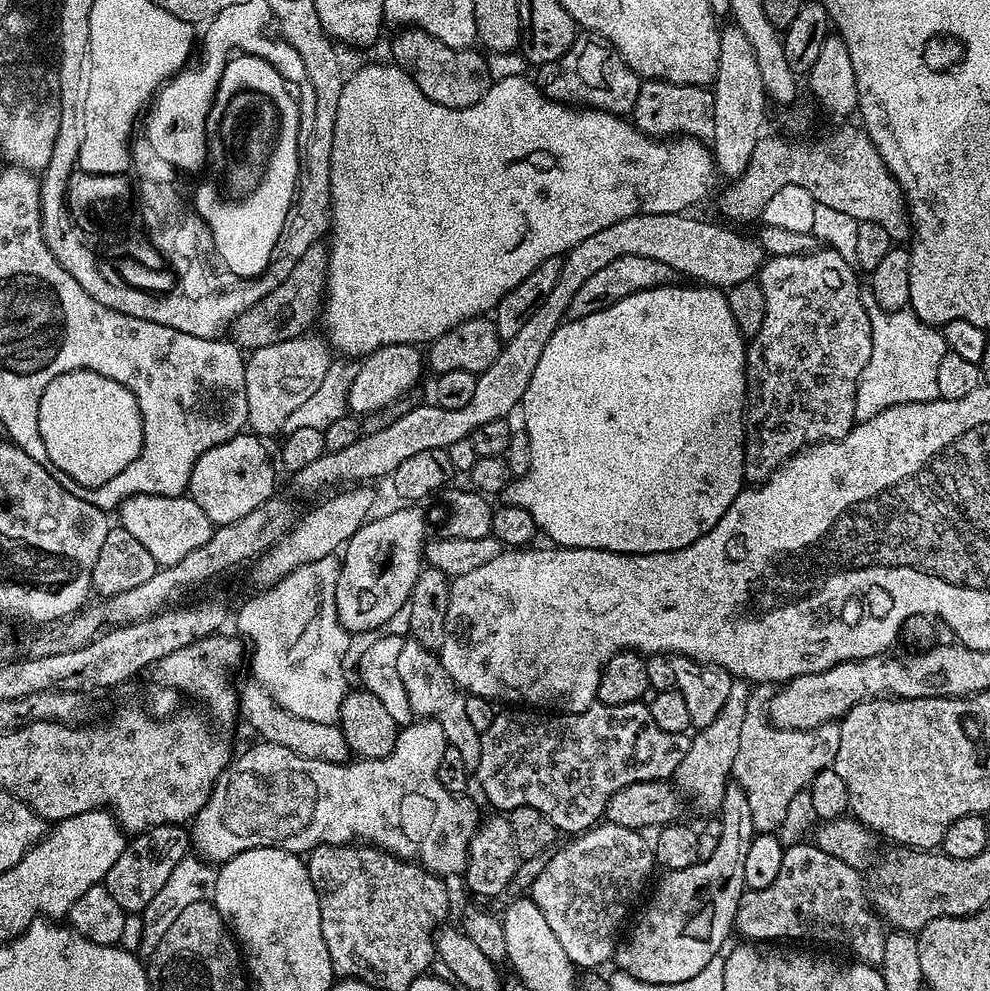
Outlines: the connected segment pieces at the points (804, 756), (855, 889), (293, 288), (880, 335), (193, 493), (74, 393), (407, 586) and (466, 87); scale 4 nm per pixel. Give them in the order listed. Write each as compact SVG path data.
M760 686L749 699L746 718L742 718L742 734L738 734L738 754L732 767L732 780L742 786L746 802L750 802L754 826L760 834L775 833L782 818L786 818L794 794L805 791L823 768L835 765L838 742L842 739L836 722L810 730L776 727L766 711L769 696L769 689Z
M801 842L785 847L782 858L782 870L778 878L766 886L766 890L757 892L745 890L738 902L735 931L741 932L748 942L800 942L809 936L812 940L821 940L824 944L837 944L848 952L853 952L855 959L862 964L880 966L886 954L886 925L873 908L869 893L864 892L865 877L855 868L846 866L834 854L826 854L815 843Z
M317 242L302 254L302 258L298 259L293 270L291 270L290 274L281 284L276 284L274 290L270 290L270 294L266 294L256 305L250 306L248 310L231 323L231 339L239 344L241 349L255 350L257 348L265 348L266 346L274 346L278 342L286 342L287 340L293 340L294 338L305 335L311 329L308 327L315 320L317 323L318 317L321 315L324 306L324 293L327 287L328 244Z
M861 287L862 306L866 306L866 314L872 327L872 349L870 362L866 362L866 370L862 370L862 378L858 382L856 395L856 418L863 422L885 412L890 406L909 404L910 402L930 402L940 399L938 394L938 366L948 353L944 341L944 333L939 327L922 322L911 310L903 312L887 312L878 306L878 298L874 298L871 287Z
M241 434L222 442L222 446L214 446L214 450L206 450L206 454L198 458L190 474L187 495L202 508L202 514L206 514L213 525L238 522L274 496L277 469L264 444L255 434Z
M70 374L48 384L38 394L36 422L50 416L50 430L42 434L49 474L62 474L86 494L100 492L102 486L120 478L132 462L140 444L140 418L132 396L120 386L94 374Z
M400 506L397 512L388 512L385 516L377 515L369 519L350 537L342 549L338 586L336 587L336 618L340 625L349 632L376 632L387 620L405 611L414 582L420 573L416 560L404 560L404 556L416 556L416 548L424 548L424 512L420 506Z
M405 27L392 40L391 63L402 69L430 98L430 102L438 102L447 108L465 108L474 106L486 94L490 83L487 59L479 56L472 48L451 48L446 42L438 42L430 34L420 28Z

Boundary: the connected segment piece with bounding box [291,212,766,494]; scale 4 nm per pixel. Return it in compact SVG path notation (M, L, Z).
M639 212L635 216L622 218L610 226L598 230L598 234L590 234L590 238L578 242L578 246L571 248L563 257L562 270L558 274L558 282L554 282L554 290L550 290L550 294L546 294L546 298L537 304L534 314L530 314L530 318L526 318L526 326L522 326L522 330L518 330L518 334L514 334L514 338L503 341L498 358L494 358L494 363L485 372L477 375L474 394L470 397L470 402L466 402L466 406L462 406L462 410L442 410L435 402L420 403L386 429L368 435L362 434L358 438L358 442L354 442L342 450L325 452L317 460L310 462L310 466L302 466L302 470L298 470L291 477L293 486L304 494L312 494L322 491L323 488L333 487L332 489L335 489L338 486L335 484L342 480L348 480L344 482L372 482L368 480L374 479L375 476L388 478L398 465L406 462L406 458L418 454L422 450L434 450L435 448L447 450L454 442L469 439L472 432L478 430L478 426L486 426L486 422L511 417L511 412L515 408L517 411L521 407L526 394L526 386L530 386L530 378L534 378L534 366L538 366L538 358L542 358L542 350L546 350L546 342L550 342L554 330L558 330L561 324L565 323L568 307L574 299L574 294L578 294L578 289L589 280L590 274L602 270L609 262L614 262L617 258L626 256L654 258L658 262L670 266L673 273L680 275L681 272L682 275L689 276L692 279L689 281L721 290L738 286L738 282L757 279L760 275L760 268L766 259L764 247L760 245L759 239L755 235L743 236L742 233L732 229L735 227L720 224L711 224L708 220L695 220L692 214L679 212L674 214Z

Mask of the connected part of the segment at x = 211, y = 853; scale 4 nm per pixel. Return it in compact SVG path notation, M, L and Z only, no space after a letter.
M420 718L415 722L401 727L396 733L396 745L386 758L381 760L365 760L363 758L353 759L346 764L331 764L321 760L307 760L290 750L286 746L274 746L256 742L253 748L248 748L244 753L237 755L229 763L228 768L218 778L206 806L190 824L190 840L201 857L208 862L223 862L242 854L246 850L258 850L259 848L281 848L287 852L297 854L307 854L319 844L351 844L353 842L363 842L369 846L384 849L385 852L391 852L393 856L399 856L401 860L411 860L413 864L420 865L427 872L434 873L441 878L448 876L459 877L463 873L464 867L468 865L468 847L472 841L472 835L476 833L477 827L482 819L481 813L476 813L476 808L467 798L461 798L459 795L452 795L443 788L438 780L438 764L442 759L443 751L448 747L448 740L442 734L442 726L439 719Z

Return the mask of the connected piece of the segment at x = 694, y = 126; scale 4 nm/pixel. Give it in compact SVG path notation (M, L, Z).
M648 78L640 85L638 102L634 102L630 120L640 132L653 138L690 136L708 142L714 134L714 94L708 86L686 86Z

